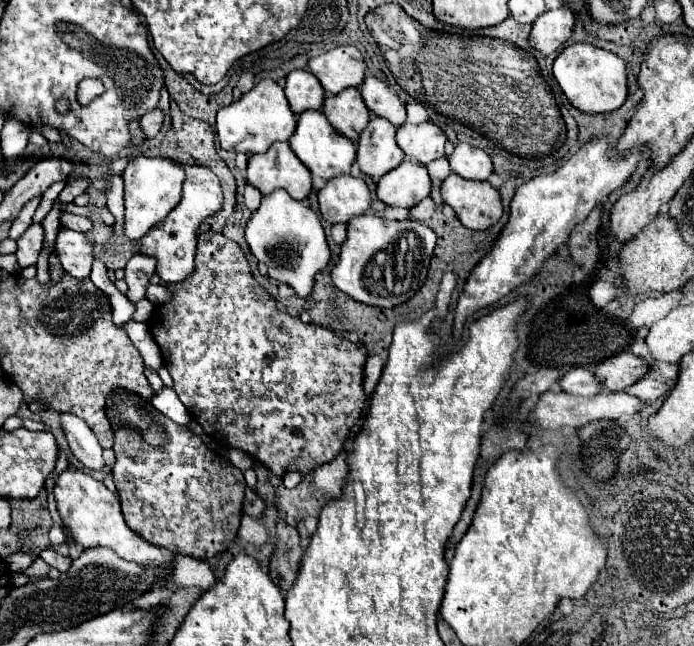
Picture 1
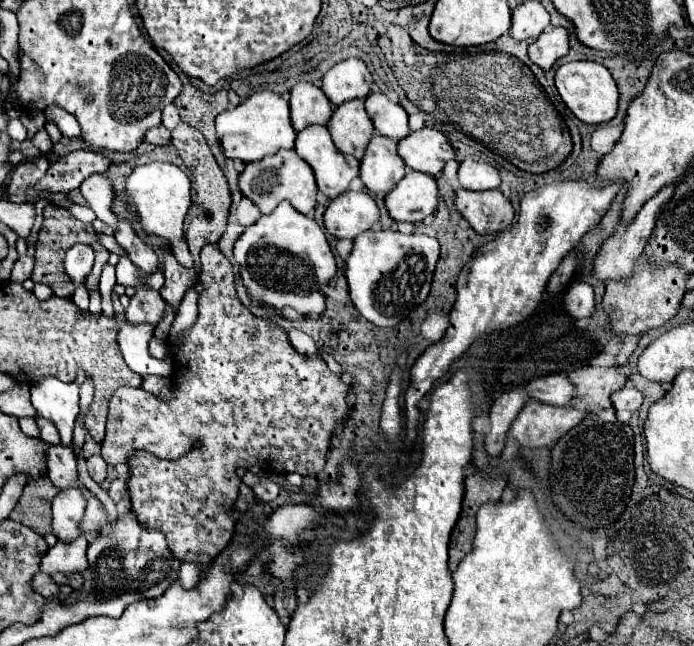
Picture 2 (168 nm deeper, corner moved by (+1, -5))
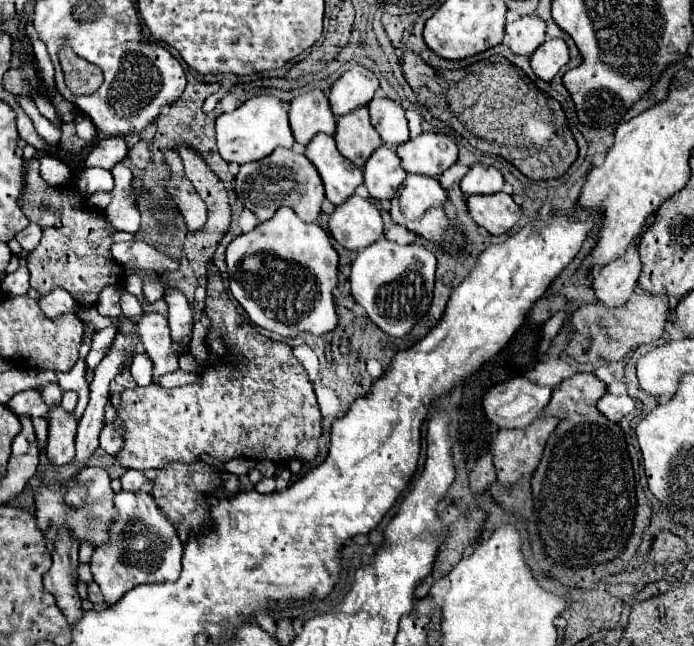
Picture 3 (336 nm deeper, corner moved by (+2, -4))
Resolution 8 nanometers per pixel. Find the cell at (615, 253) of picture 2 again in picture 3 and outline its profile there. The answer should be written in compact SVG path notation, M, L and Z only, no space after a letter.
M632 243L624 257L608 263L598 273L594 273L592 289L598 301L608 309L624 305L630 299L632 291L636 289L640 269L642 269L642 261L638 257L636 245Z

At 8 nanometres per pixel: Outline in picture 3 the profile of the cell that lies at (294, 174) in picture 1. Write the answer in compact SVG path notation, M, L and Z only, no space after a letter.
M278 147L272 155L260 161L242 165L234 179L234 191L244 207L258 217L258 221L268 221L276 213L276 207L286 205L302 221L314 223L320 215L320 207L324 201L324 185L316 167L308 161L306 155L284 147Z

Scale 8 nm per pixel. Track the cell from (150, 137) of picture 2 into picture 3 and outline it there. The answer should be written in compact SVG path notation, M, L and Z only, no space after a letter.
M168 149L164 151L164 156L172 171L170 179L164 183L164 189L174 199L174 203L178 205L178 209L184 217L186 229L198 231L206 223L206 203L200 199L200 195L194 191L192 183L186 179L178 152Z

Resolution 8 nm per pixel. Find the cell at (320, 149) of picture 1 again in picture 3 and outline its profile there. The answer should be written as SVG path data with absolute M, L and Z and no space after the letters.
M316 135L306 145L306 157L320 171L326 187L326 199L334 205L340 205L348 197L352 197L354 189L364 181L362 169L358 169L338 153L332 135Z

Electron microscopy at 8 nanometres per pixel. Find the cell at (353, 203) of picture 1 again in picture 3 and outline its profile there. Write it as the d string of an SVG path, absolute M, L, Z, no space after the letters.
M356 195L338 205L336 211L330 215L332 237L342 247L352 251L366 249L384 235L382 231L382 217L376 205Z

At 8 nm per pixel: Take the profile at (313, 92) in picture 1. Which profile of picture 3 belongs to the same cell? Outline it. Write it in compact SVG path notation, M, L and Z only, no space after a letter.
M312 89L304 95L298 95L290 103L290 127L294 139L300 145L308 145L316 133L334 135L336 119L330 111L328 97L320 89Z

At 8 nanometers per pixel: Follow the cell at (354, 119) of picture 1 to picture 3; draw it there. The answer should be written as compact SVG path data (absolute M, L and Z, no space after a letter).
M360 107L348 115L338 117L336 121L338 121L338 129L334 137L338 151L348 161L362 167L368 161L368 157L382 145L380 135L370 123L368 109Z

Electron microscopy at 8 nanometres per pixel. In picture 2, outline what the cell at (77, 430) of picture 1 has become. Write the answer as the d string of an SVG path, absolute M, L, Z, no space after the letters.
M93 454L87 458L87 470L89 470L89 476L101 484L105 480L105 474L107 474L107 464L105 460L101 458L101 454Z

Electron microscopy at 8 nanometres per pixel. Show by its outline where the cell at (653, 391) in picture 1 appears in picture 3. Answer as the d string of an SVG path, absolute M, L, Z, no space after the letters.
M606 393L600 401L598 401L598 405L596 405L596 409L600 411L600 413L604 413L604 417L608 419L608 421L612 421L612 423L620 423L632 409L634 409L634 399L630 397L630 395L610 395L610 393Z

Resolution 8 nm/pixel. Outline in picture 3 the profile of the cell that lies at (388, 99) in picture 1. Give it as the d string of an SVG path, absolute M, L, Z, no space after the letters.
M374 97L368 103L368 111L374 129L380 133L382 141L388 147L398 147L400 143L406 143L410 139L408 121L404 117L404 109L400 103L386 97L384 99Z

